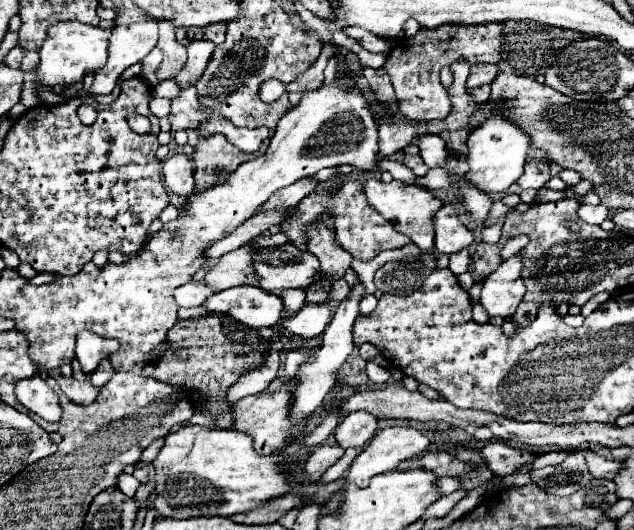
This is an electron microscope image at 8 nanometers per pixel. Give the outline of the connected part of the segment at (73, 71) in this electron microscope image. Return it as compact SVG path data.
M77 20L71 22L57 22L49 26L47 38L39 48L39 68L35 72L25 72L23 76L23 90L21 90L21 104L33 108L39 104L39 86L53 88L55 84L75 84L81 82L85 70L97 70L97 66L105 64L107 58L107 44L109 44L111 28L103 30L97 26L89 26Z

